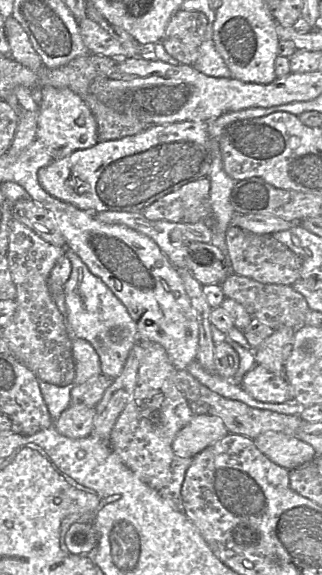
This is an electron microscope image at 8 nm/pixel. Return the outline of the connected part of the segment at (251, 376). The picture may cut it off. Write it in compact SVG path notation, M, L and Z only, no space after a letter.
M255 365L241 381L242 389L254 399L268 403L294 401L284 375L270 372L263 366Z

